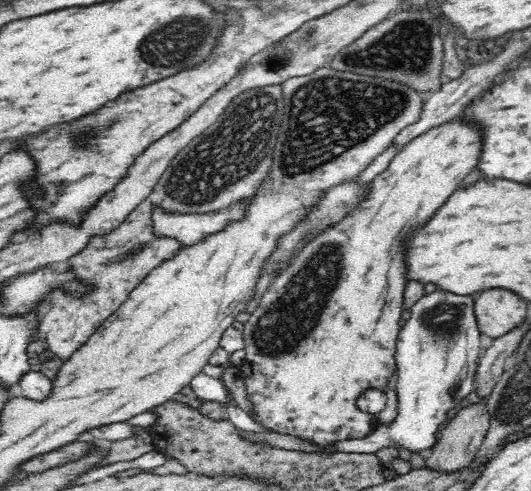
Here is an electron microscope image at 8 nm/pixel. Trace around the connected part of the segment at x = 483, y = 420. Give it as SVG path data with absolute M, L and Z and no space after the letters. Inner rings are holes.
M482 401L457 411L455 417L451 421L447 421L447 425L439 433L439 440L432 447L431 456L426 459L427 468L439 472L456 472L466 468L477 458L479 447L487 435L489 425L491 425L490 421L489 411L487 411L485 402Z

